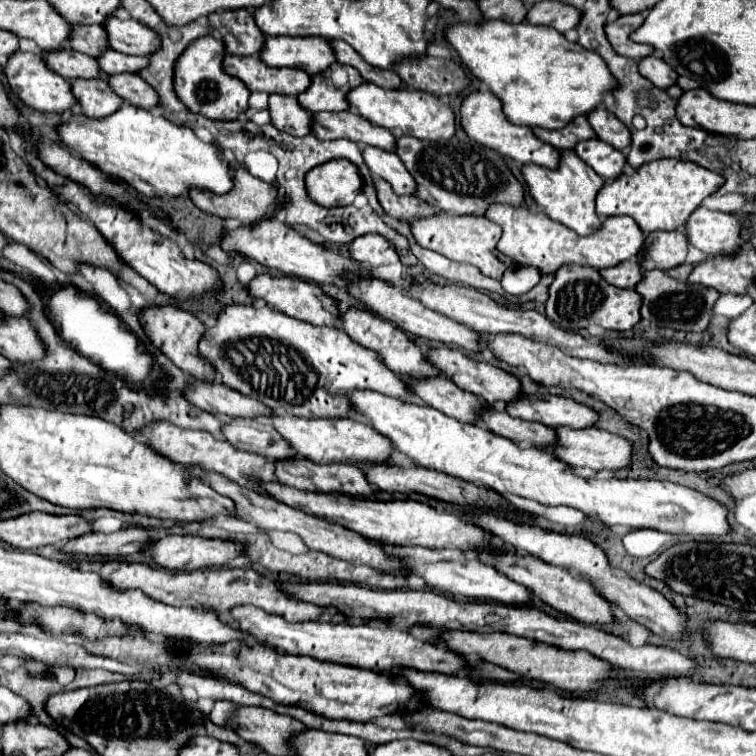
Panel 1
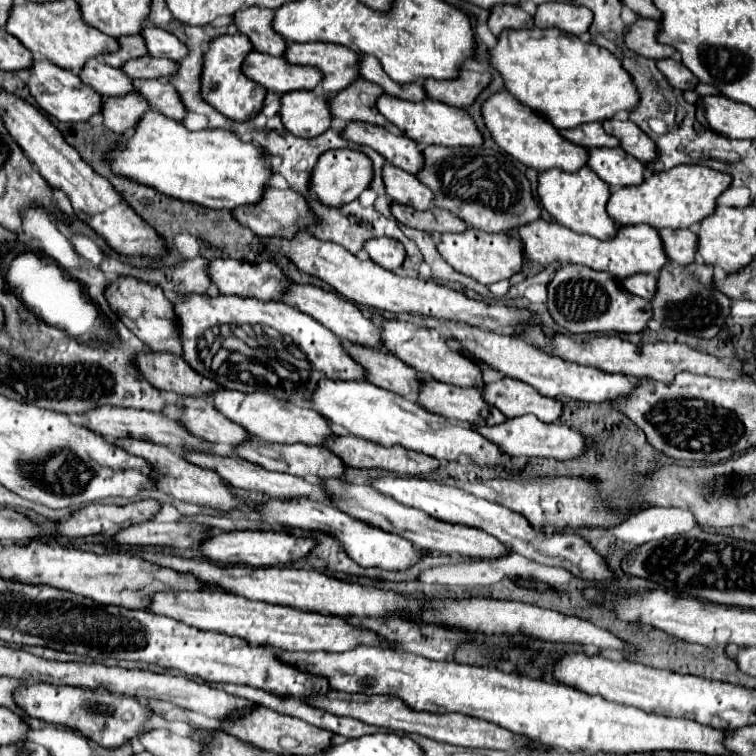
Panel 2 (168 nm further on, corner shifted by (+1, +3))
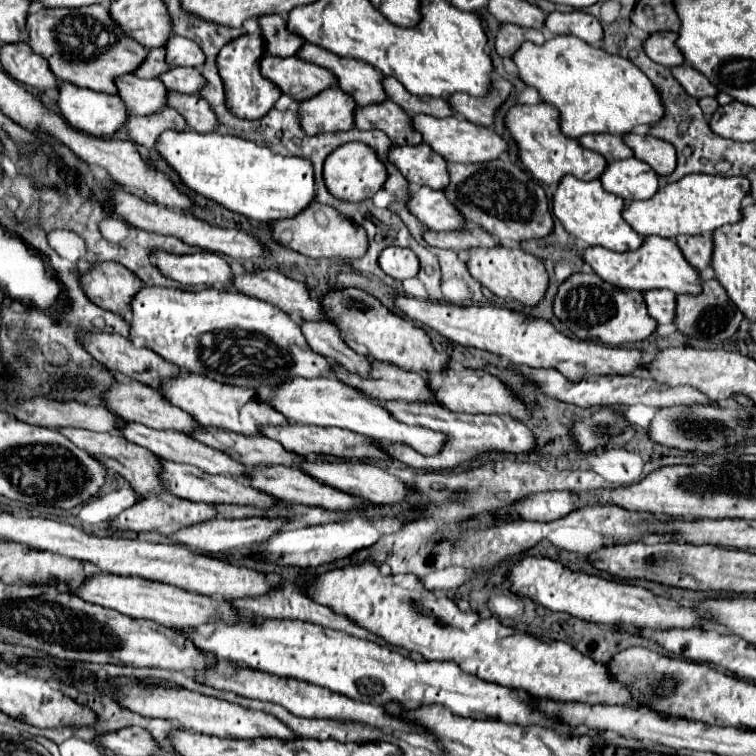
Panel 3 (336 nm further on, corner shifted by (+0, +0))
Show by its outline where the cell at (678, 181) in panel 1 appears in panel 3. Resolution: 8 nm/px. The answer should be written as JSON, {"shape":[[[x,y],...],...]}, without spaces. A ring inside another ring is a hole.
{"shape":[[[686,175],[676,183],[662,187],[652,199],[628,201],[624,207],[624,219],[630,227],[642,235],[658,235],[674,239],[676,235],[710,235],[726,223],[738,223],[742,219],[742,199],[750,193],[750,181],[746,177],[724,175]]]}

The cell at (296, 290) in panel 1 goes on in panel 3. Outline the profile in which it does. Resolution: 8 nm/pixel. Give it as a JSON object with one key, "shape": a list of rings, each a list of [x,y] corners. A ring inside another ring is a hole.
{"shape":[[[156,249],[152,253],[152,261],[164,277],[178,281],[182,285],[212,285],[212,283],[228,285],[228,281],[234,277],[224,257],[210,251],[174,255]]]}

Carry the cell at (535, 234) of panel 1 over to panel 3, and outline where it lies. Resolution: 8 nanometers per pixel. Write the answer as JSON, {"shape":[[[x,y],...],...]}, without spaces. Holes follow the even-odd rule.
{"shape":[[[652,235],[652,237],[646,237],[640,249],[624,251],[624,253],[614,253],[602,247],[588,247],[582,251],[582,257],[594,269],[594,273],[598,273],[606,283],[618,289],[632,289],[640,293],[646,293],[652,289],[668,289],[676,295],[680,293],[698,295],[702,291],[700,273],[688,265],[680,247],[672,239],[662,239],[662,237]]]}

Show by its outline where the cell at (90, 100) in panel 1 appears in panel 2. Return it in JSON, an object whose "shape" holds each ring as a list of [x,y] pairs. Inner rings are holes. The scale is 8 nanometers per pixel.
{"shape":[[[125,94],[125,98],[103,98],[101,102],[103,124],[117,134],[131,132],[141,114],[147,110],[151,110],[151,106],[141,94]]]}

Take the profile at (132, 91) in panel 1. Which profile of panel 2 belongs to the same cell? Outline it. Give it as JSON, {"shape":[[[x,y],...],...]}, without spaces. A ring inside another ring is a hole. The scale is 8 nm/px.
{"shape":[[[137,78],[133,82],[137,82],[137,92],[141,96],[145,96],[145,100],[149,102],[149,106],[153,106],[153,110],[157,110],[173,120],[181,120],[185,116],[185,108],[181,104],[181,98],[169,82],[141,80],[141,78]]]}

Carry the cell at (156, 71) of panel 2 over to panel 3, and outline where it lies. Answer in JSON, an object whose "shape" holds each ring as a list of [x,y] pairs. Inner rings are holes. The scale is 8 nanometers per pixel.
{"shape":[[[174,67],[168,73],[164,73],[162,77],[158,77],[170,91],[178,91],[178,93],[200,93],[202,85],[206,85],[206,79],[202,79],[200,69],[196,67]]]}

